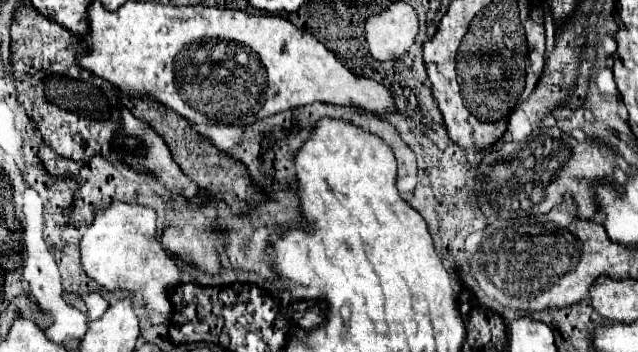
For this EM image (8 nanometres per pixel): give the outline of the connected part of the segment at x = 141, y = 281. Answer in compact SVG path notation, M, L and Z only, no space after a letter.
M114 200L94 212L92 224L80 238L80 260L86 276L100 288L110 292L142 292L144 306L162 314L170 314L172 306L166 290L180 284L180 268L176 260L162 248L158 240L156 212L152 208L134 206Z

